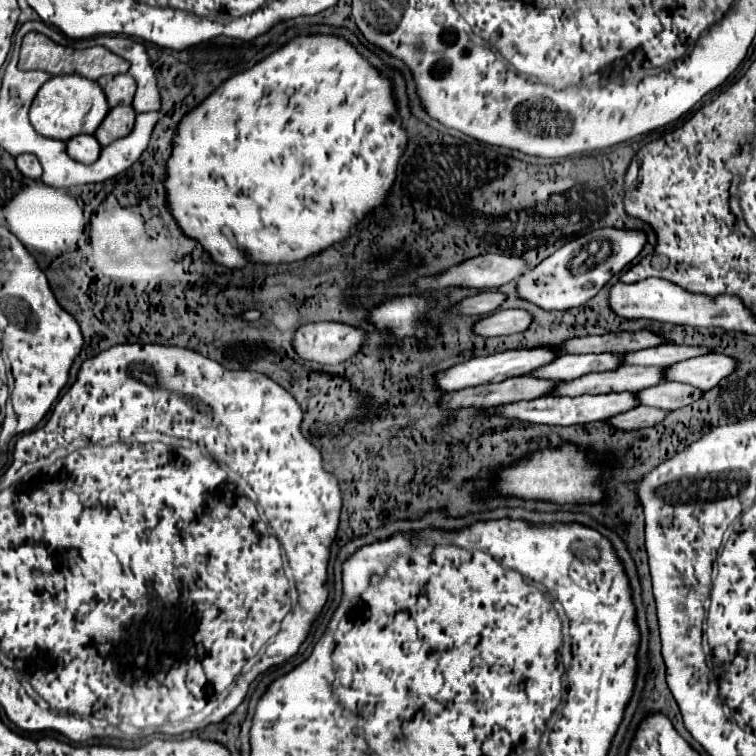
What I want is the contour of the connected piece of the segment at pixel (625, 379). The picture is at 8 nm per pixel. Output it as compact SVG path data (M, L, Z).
M621 366L609 372L593 372L575 380L559 382L547 396L581 396L609 392L639 392L663 380L663 368Z

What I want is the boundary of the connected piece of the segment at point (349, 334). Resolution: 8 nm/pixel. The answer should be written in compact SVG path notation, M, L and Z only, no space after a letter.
M311 322L311 324L303 324L301 328L297 328L291 346L295 350L295 354L303 360L309 362L317 362L317 364L343 364L349 358L353 358L357 352L361 352L363 342L365 342L365 332L363 328L351 326L351 324L343 324L343 322Z

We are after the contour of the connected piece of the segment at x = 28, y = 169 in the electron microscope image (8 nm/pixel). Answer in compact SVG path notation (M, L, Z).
M19 154L17 156L17 168L23 176L27 176L31 180L39 180L41 172L43 172L37 156L33 156L33 154Z

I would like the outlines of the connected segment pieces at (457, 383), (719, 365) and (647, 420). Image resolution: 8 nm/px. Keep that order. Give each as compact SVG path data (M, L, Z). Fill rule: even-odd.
M539 346L539 348L521 348L521 350L505 350L505 352L497 352L491 356L483 356L483 358L471 358L467 362L455 364L451 368L447 368L445 372L437 372L437 380L435 386L441 388L441 392L451 392L451 390L461 390L467 386L479 386L479 384L491 384L491 382L503 382L507 378L513 376L523 376L529 374L531 370L555 360L557 354L549 352L547 346Z
M705 354L669 366L669 376L665 376L665 382L685 382L695 388L711 390L713 386L719 384L721 378L729 376L733 370L735 370L735 362L729 356Z
M637 406L631 408L629 412L621 412L619 416L607 418L607 424L613 426L615 430L637 430L637 428L647 428L655 426L665 418L665 410L659 408L649 408L649 406Z

